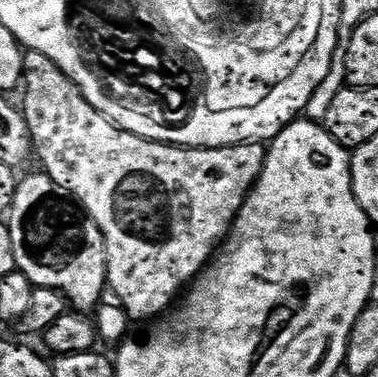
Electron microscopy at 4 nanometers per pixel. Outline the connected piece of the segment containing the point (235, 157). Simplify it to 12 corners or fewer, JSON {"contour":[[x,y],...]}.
{"contour":[[25,54],[35,158],[99,224],[108,289],[162,317],[266,147],[121,130]]}

